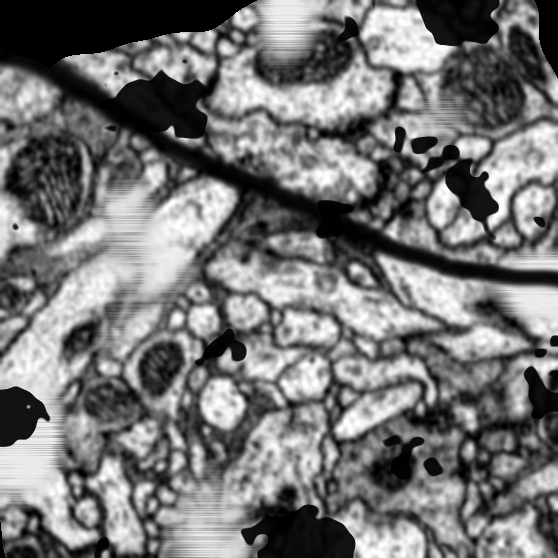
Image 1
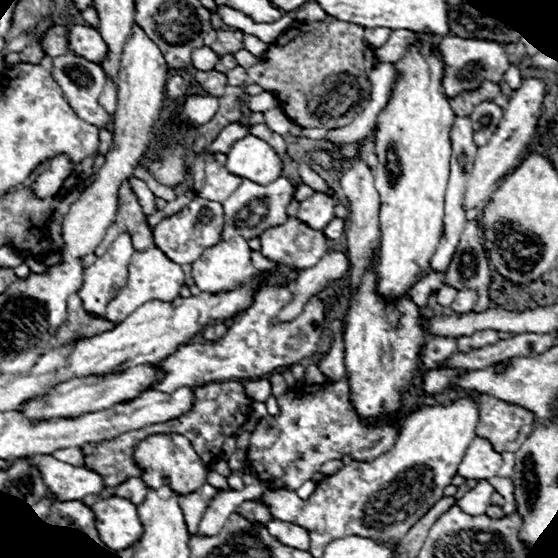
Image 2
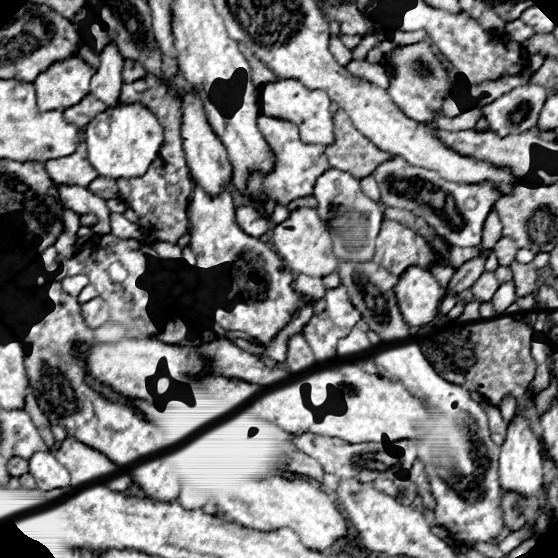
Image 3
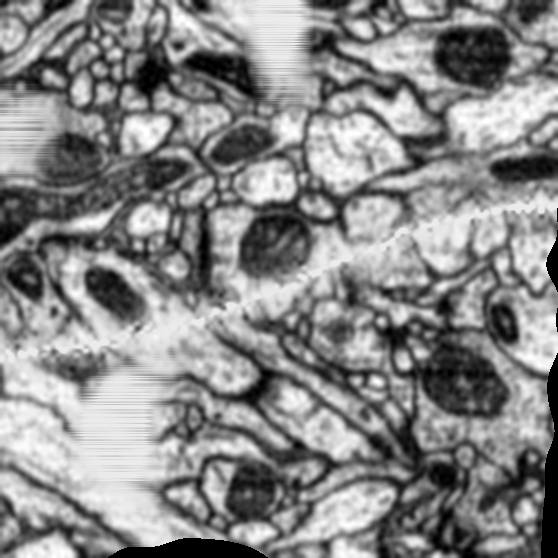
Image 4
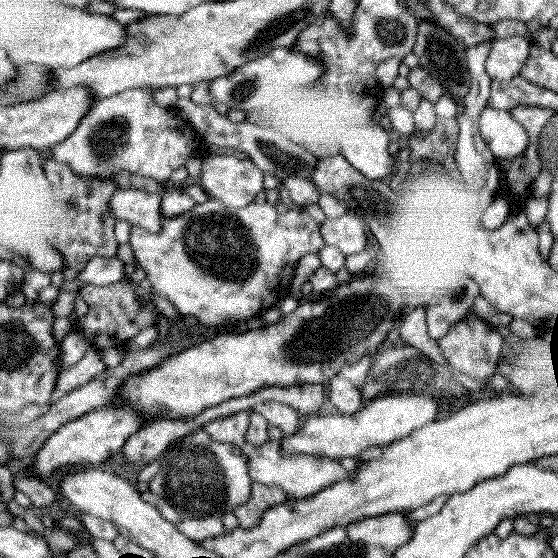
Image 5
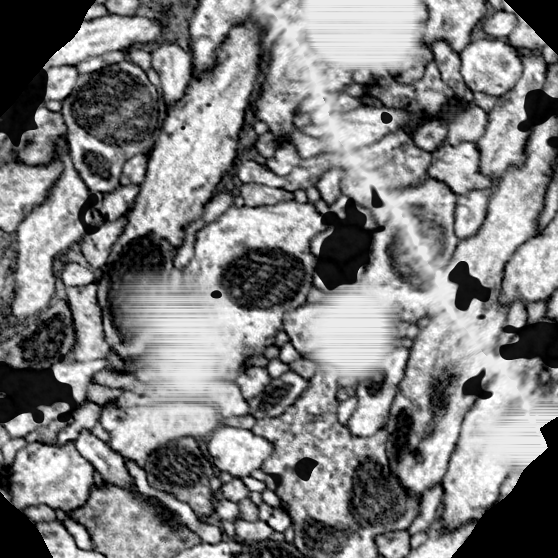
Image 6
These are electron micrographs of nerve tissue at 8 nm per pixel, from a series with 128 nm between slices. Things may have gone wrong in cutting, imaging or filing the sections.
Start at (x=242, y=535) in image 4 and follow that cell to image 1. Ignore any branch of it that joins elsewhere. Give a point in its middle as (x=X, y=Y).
(x=243, y=17)

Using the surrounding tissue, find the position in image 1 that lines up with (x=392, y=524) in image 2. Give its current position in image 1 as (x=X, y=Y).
(x=316, y=47)

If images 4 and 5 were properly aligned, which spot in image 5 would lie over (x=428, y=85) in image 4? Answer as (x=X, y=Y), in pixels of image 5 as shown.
(x=80, y=65)

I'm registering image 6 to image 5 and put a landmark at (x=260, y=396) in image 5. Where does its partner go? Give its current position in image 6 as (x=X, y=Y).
(x=132, y=205)

